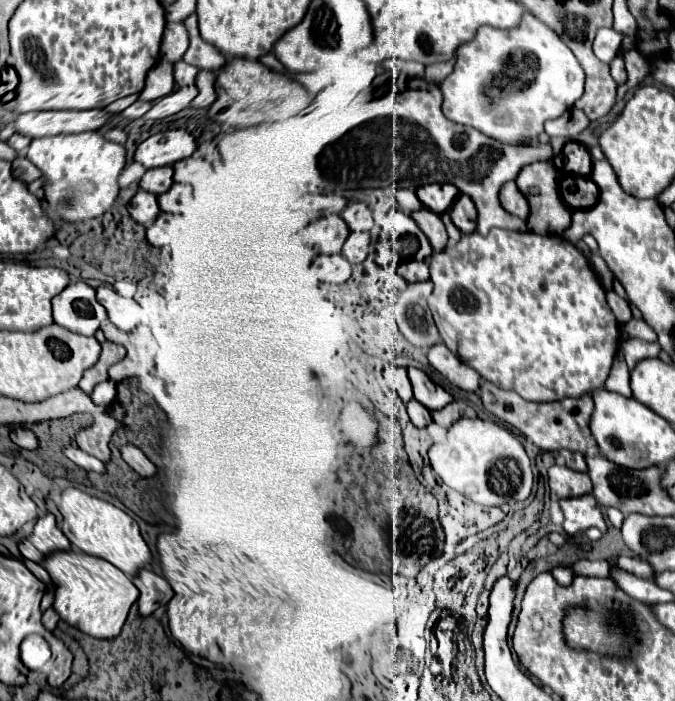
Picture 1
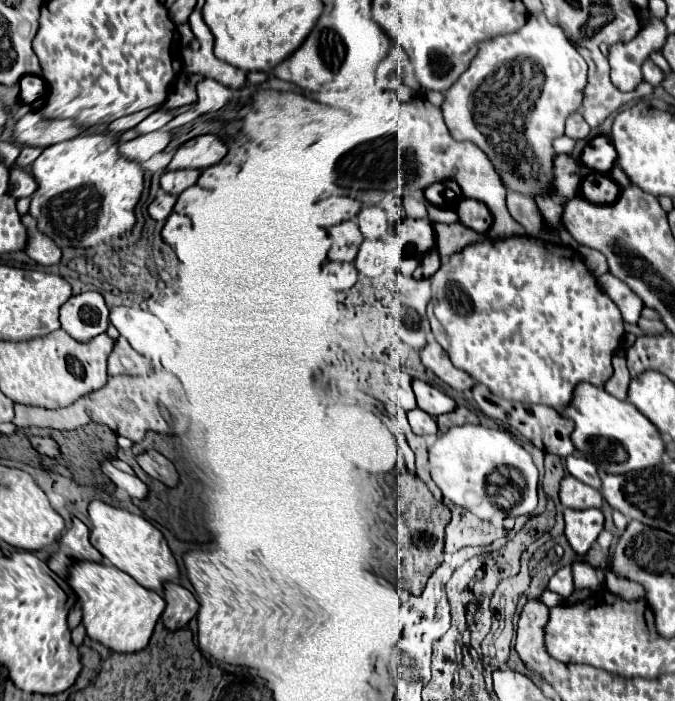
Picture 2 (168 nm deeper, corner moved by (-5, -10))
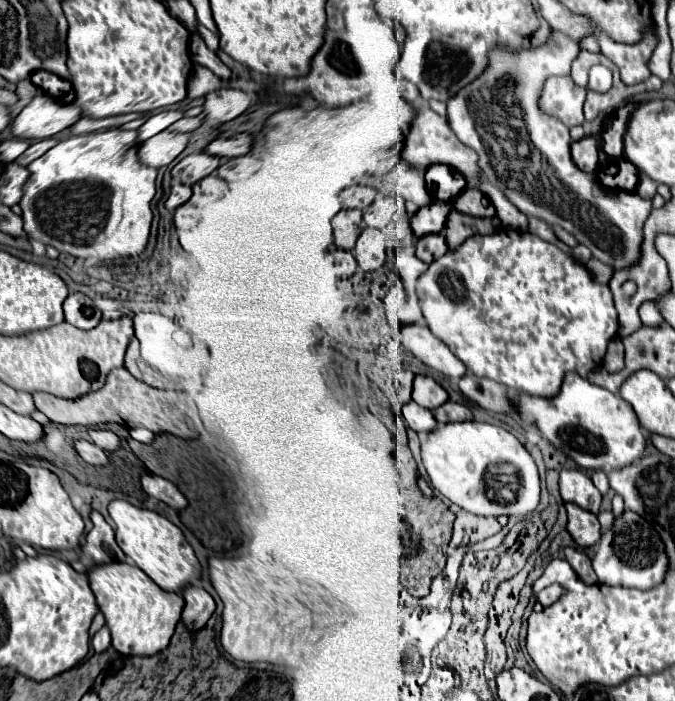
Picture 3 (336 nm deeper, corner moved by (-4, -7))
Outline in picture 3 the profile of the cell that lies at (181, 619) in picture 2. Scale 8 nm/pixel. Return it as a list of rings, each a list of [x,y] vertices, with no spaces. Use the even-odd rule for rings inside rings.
[[[184,587],[182,591],[184,597],[184,613],[182,613],[182,623],[184,627],[188,627],[190,631],[198,631],[206,625],[206,621],[210,619],[210,615],[216,609],[214,599],[202,589],[202,587]],[[208,605],[210,605],[210,615],[208,615]]]

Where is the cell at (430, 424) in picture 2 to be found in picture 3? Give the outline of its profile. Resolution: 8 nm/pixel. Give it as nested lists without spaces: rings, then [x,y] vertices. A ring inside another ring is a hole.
[[[410,401],[408,405],[404,405],[404,421],[410,429],[422,433],[422,431],[432,431],[436,427],[436,419],[432,415],[432,411],[416,405],[414,401]]]

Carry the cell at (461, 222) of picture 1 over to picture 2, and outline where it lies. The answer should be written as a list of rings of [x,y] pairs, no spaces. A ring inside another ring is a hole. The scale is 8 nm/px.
[[[463,198],[457,204],[457,214],[465,226],[469,226],[481,234],[485,234],[493,224],[493,216],[491,216],[489,208],[485,208],[483,202],[473,200],[473,198]]]

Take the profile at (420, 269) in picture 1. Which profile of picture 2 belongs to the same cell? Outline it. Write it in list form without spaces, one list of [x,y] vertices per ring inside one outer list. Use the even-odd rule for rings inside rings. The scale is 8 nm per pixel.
[[[429,250],[423,258],[421,258],[421,268],[415,272],[415,278],[429,278],[433,276],[433,272],[437,272],[439,268],[439,252],[437,250]]]

